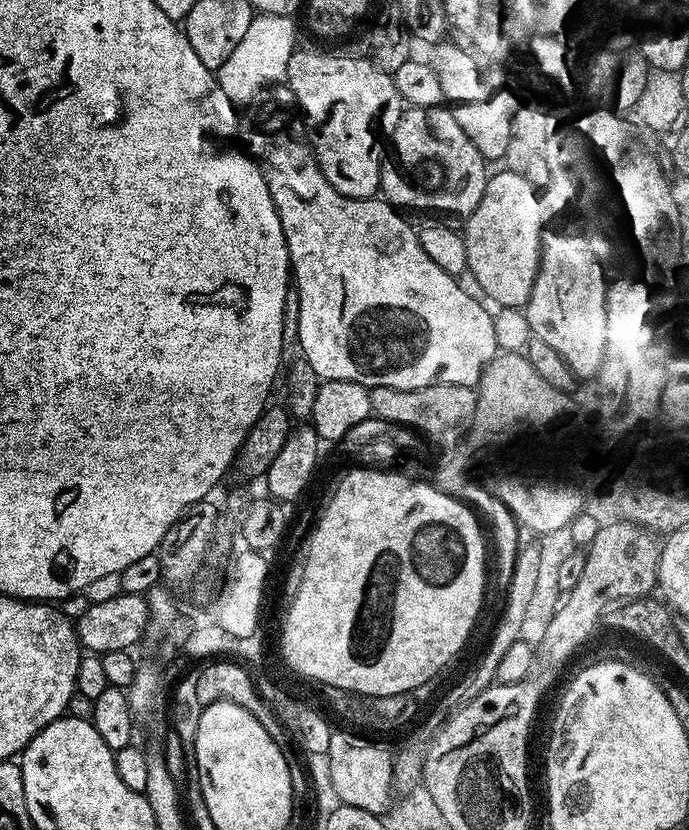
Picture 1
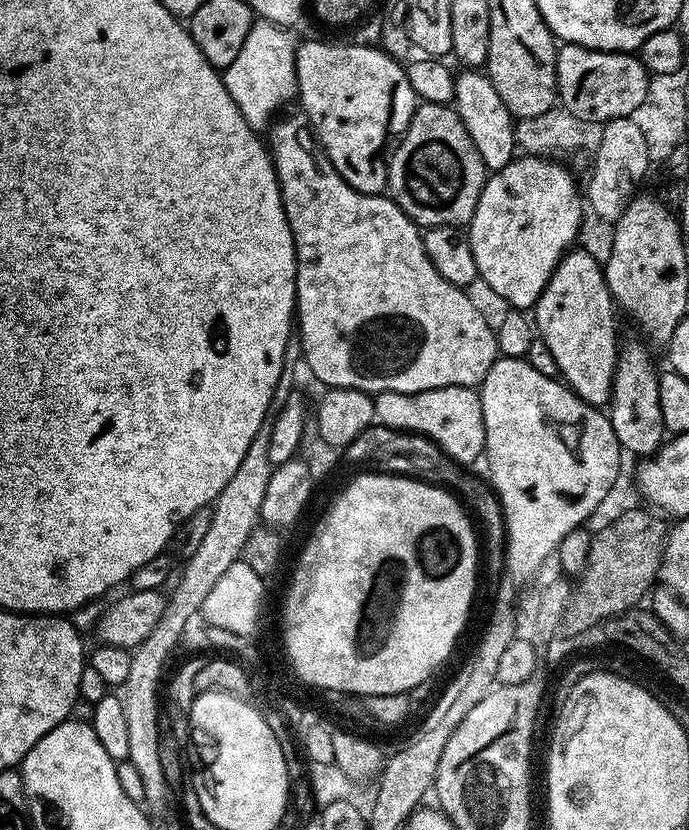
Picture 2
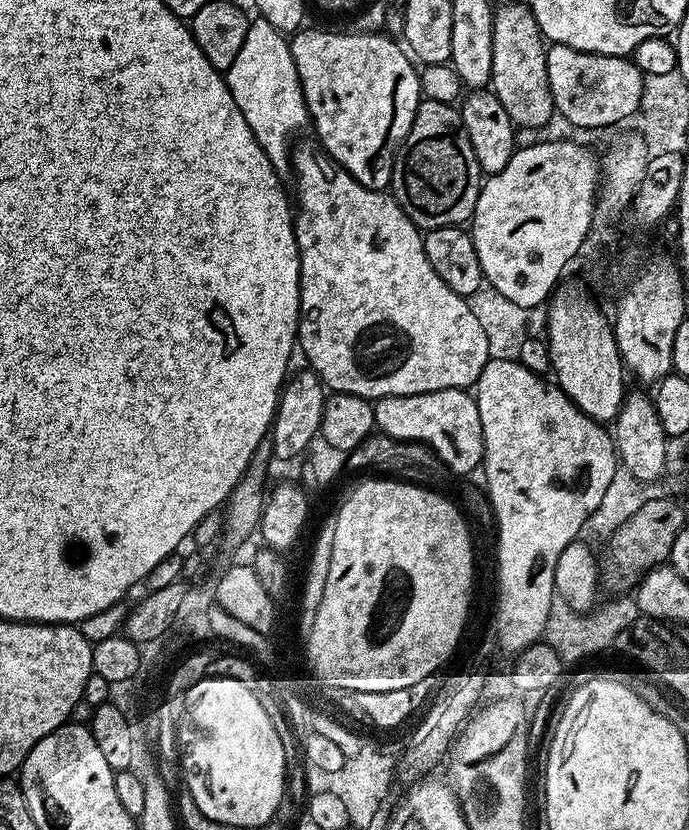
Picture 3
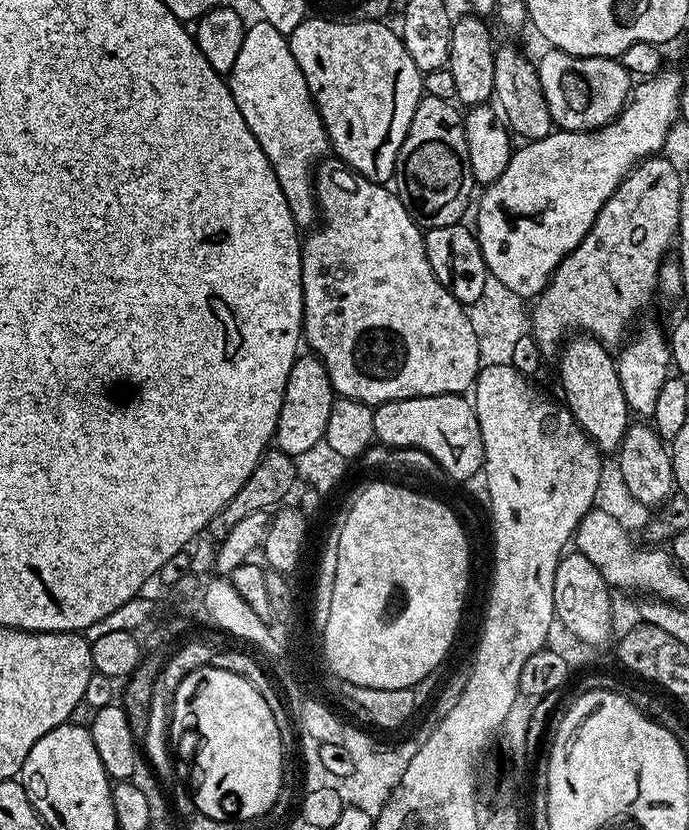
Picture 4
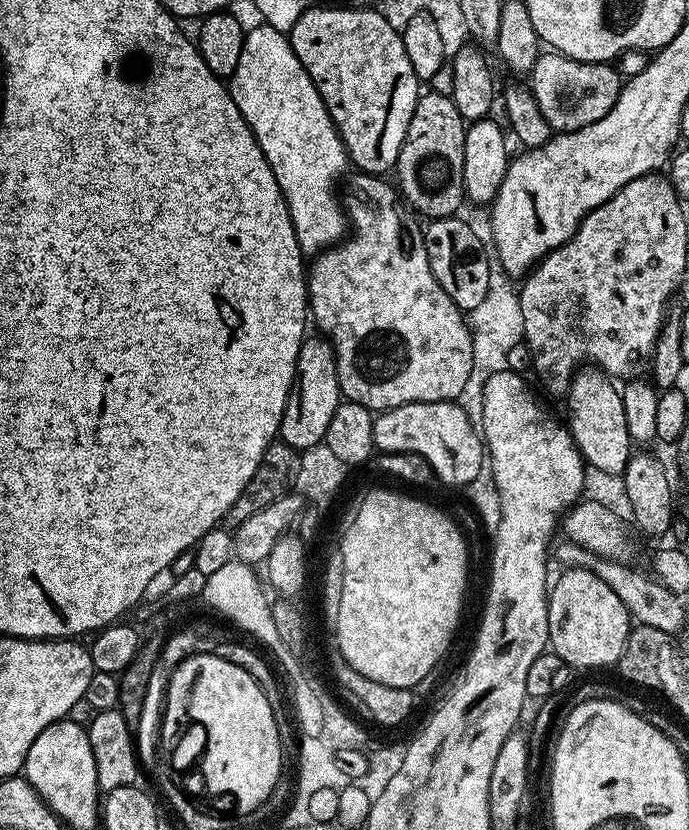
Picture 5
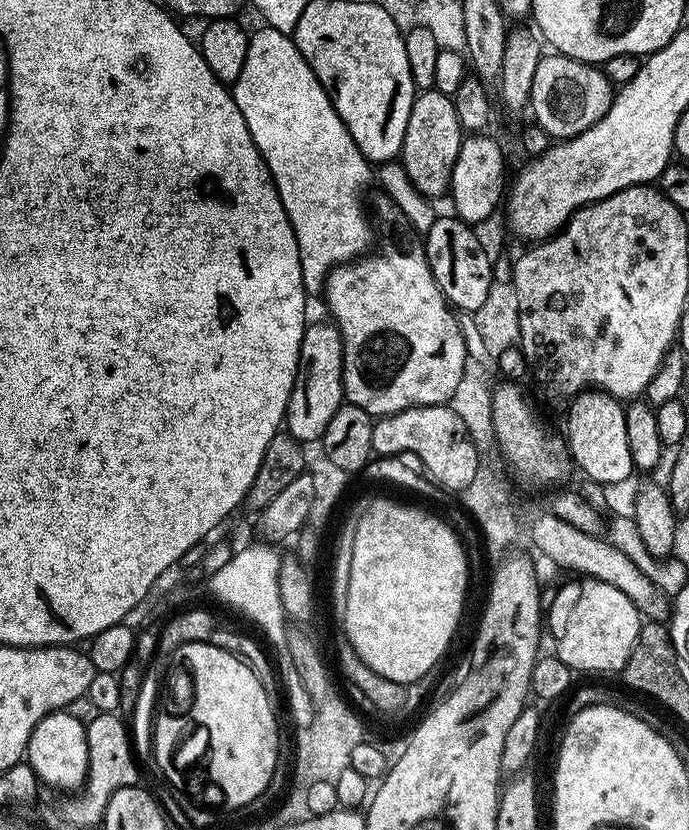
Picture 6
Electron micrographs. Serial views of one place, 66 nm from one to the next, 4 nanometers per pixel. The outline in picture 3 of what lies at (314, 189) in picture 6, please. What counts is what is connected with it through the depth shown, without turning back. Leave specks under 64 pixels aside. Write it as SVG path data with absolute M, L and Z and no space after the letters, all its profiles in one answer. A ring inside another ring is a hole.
M263 18L251 21L248 25L246 42L238 50L238 58L226 70L228 89L246 118L246 126L258 138L258 146L266 150L266 158L284 174L290 168L290 149L293 147L292 135L303 124L309 123L308 107L304 101L304 91L300 85L300 75L294 66L294 58L285 33L278 31Z

